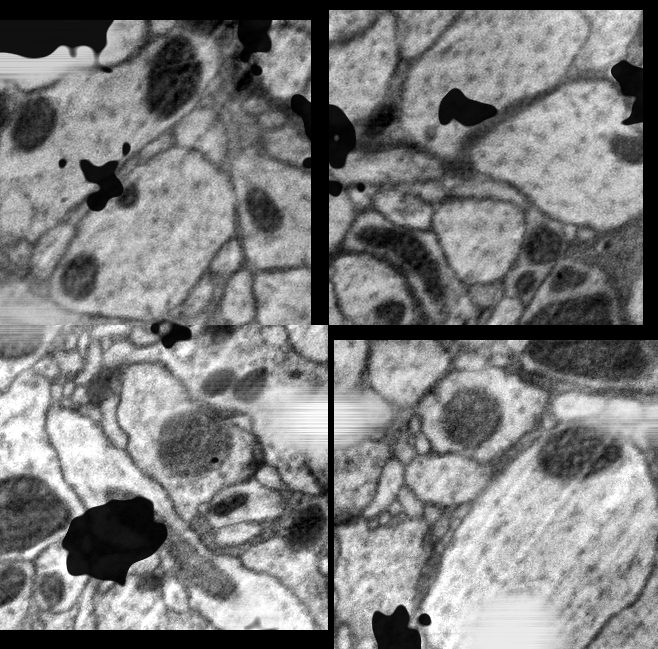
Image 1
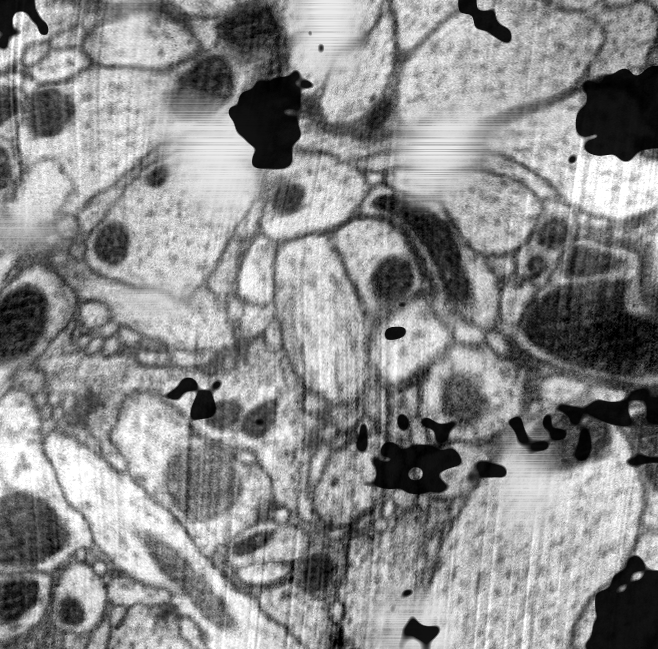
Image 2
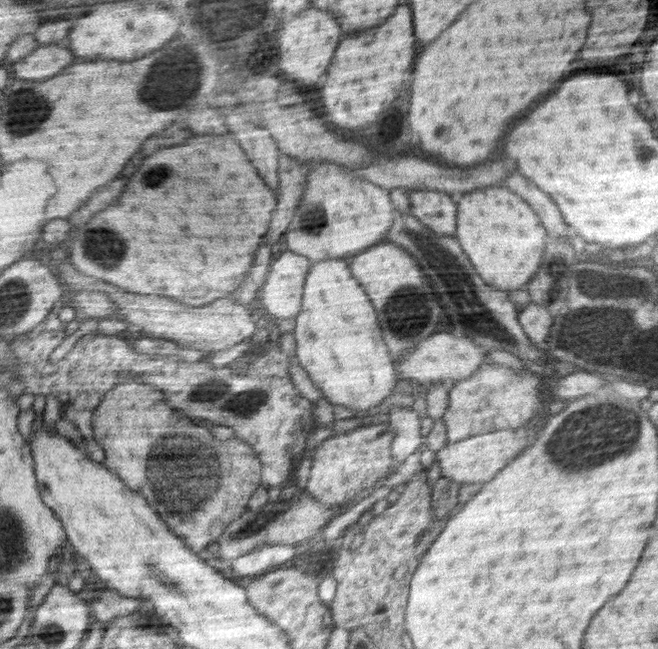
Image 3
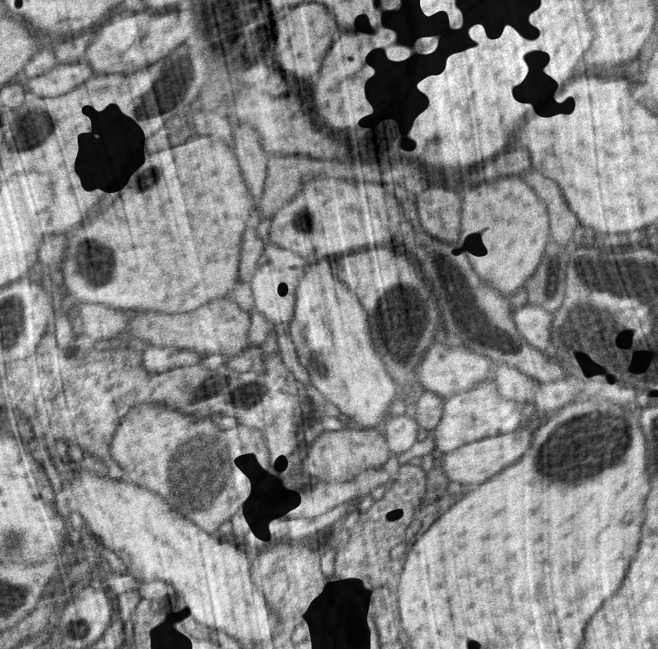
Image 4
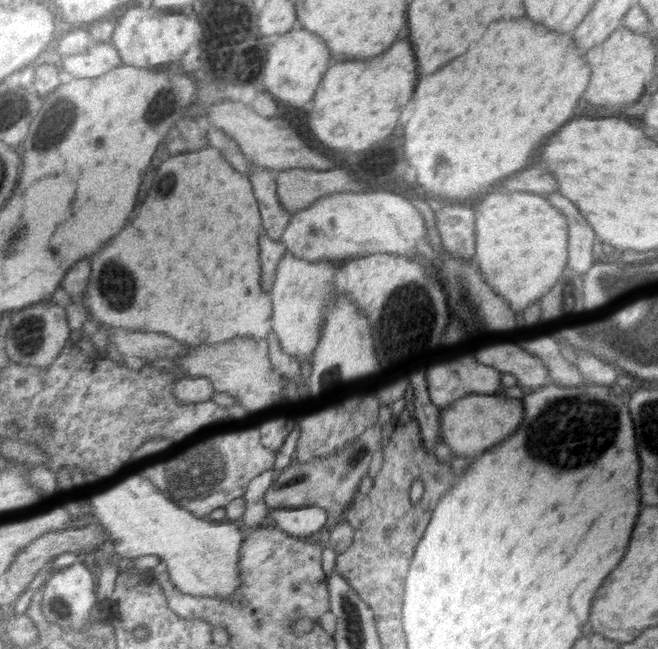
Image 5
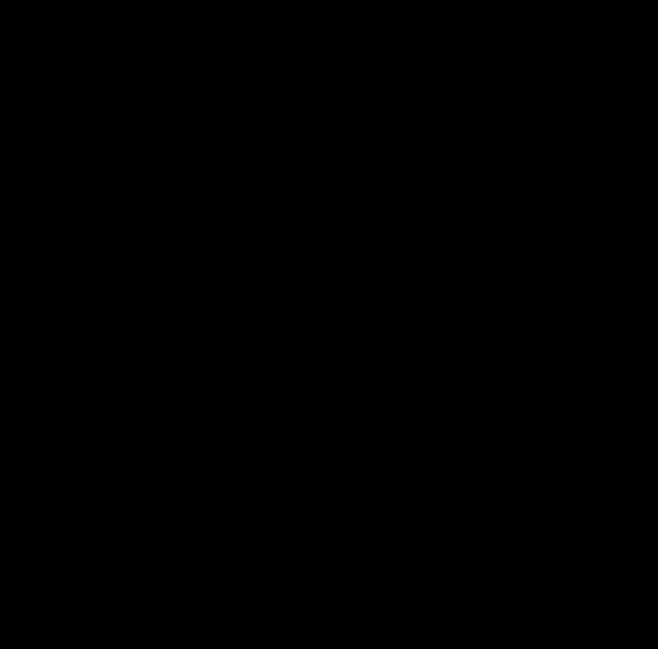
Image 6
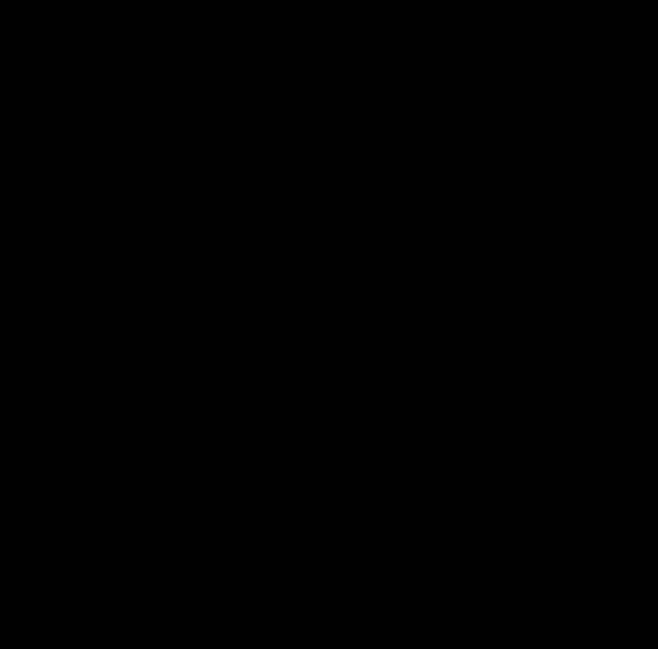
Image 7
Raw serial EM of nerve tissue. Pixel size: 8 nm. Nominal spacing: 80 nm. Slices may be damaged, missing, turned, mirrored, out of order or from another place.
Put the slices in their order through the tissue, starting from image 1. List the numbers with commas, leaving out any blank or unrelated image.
1, 2, 3, 4, 5

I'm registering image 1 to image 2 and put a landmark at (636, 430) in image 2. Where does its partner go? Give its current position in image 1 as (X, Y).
(648, 444)

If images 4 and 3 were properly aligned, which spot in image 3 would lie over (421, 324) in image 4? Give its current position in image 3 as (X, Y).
(426, 317)

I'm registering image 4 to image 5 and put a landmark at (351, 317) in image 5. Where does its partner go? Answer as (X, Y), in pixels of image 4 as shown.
(342, 308)

